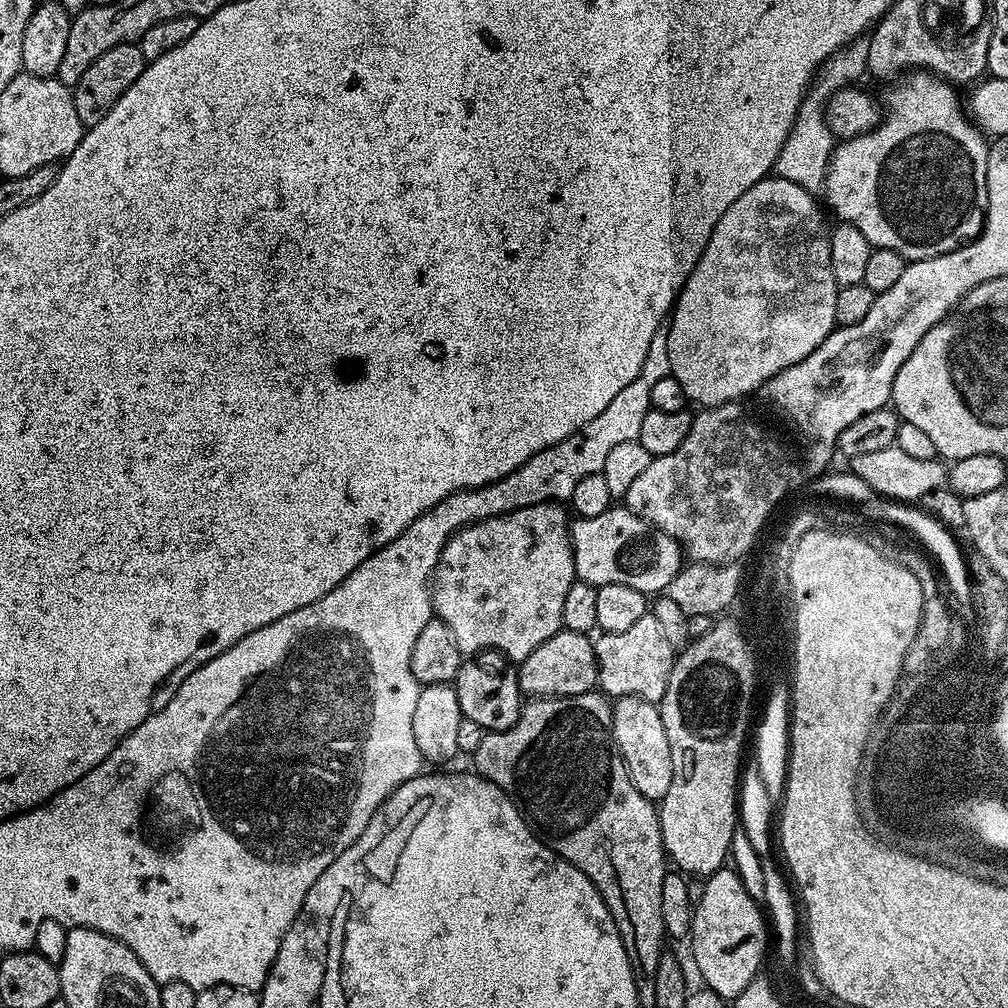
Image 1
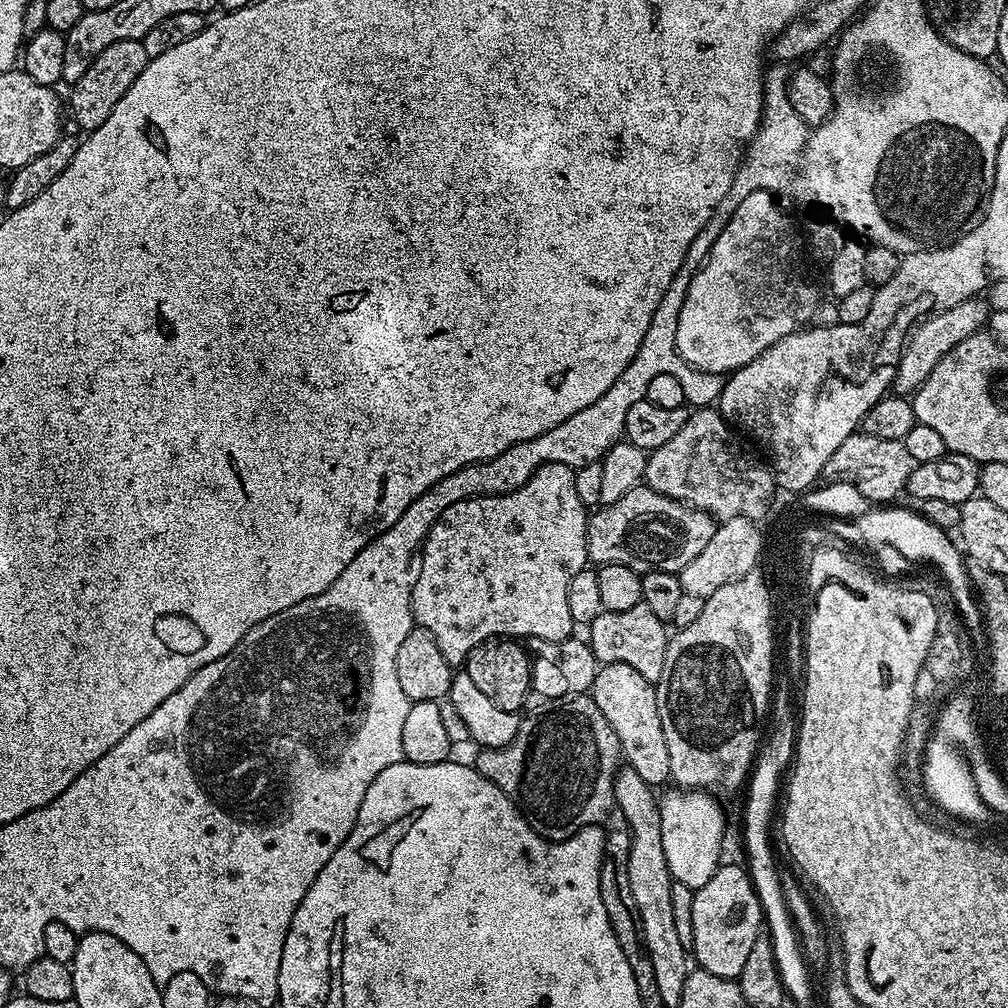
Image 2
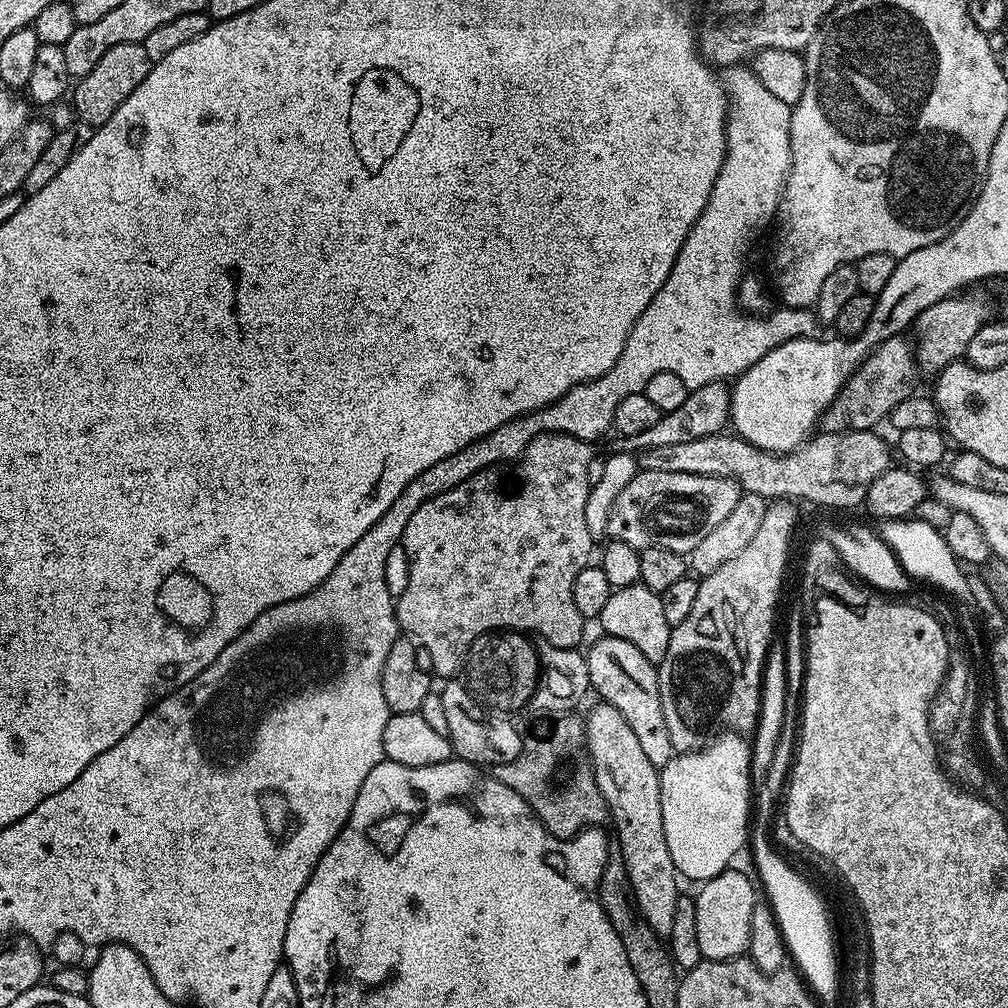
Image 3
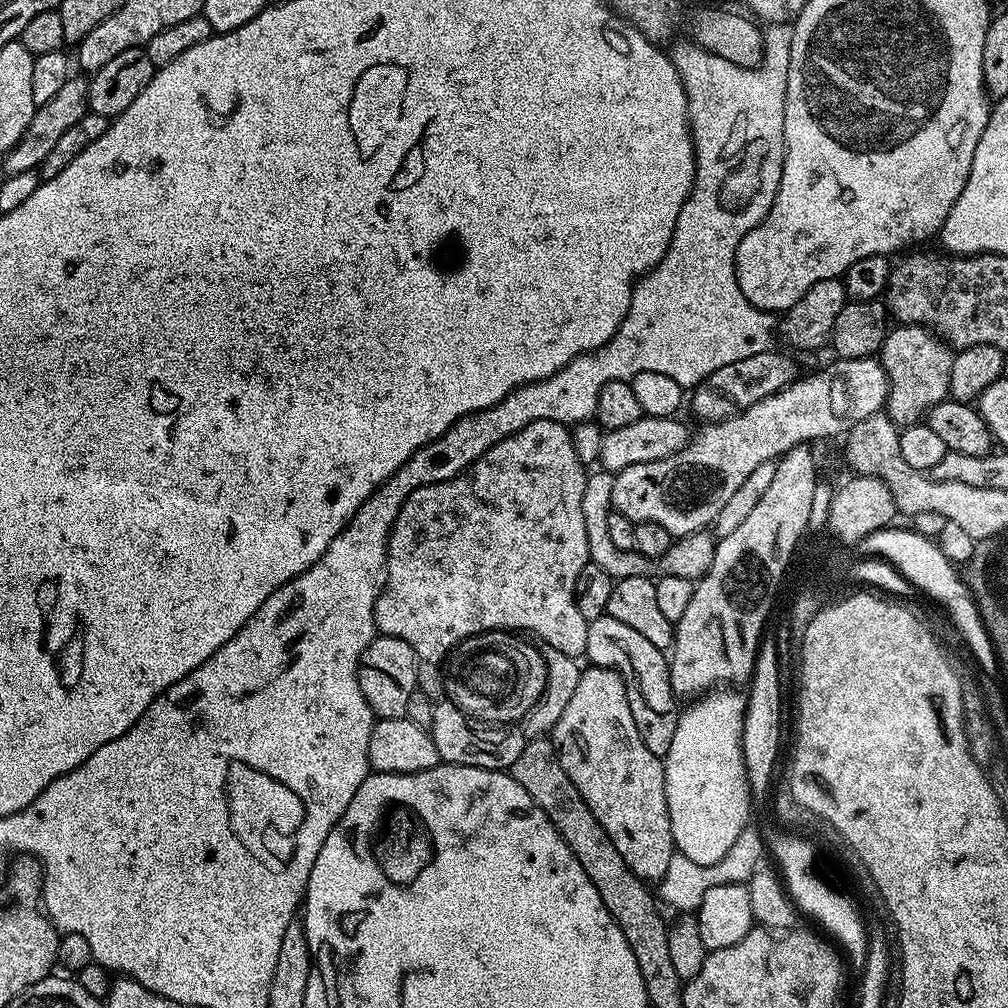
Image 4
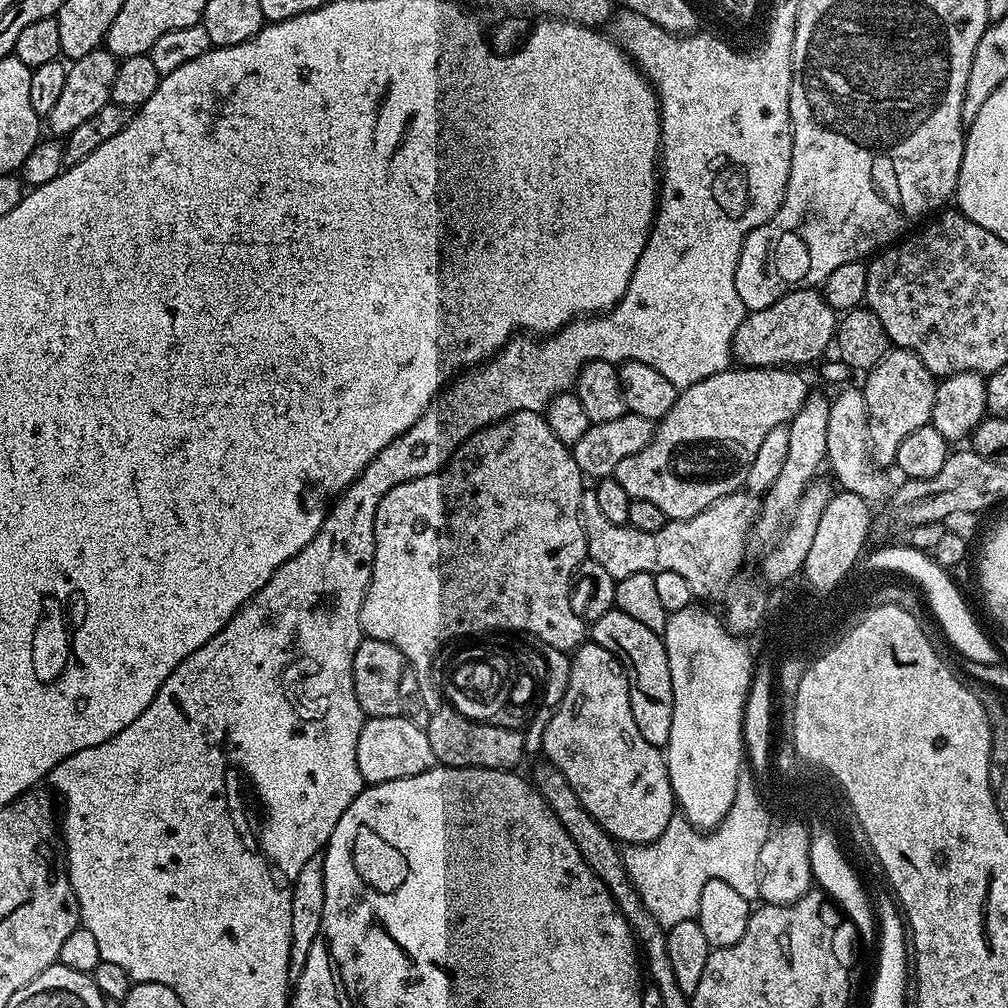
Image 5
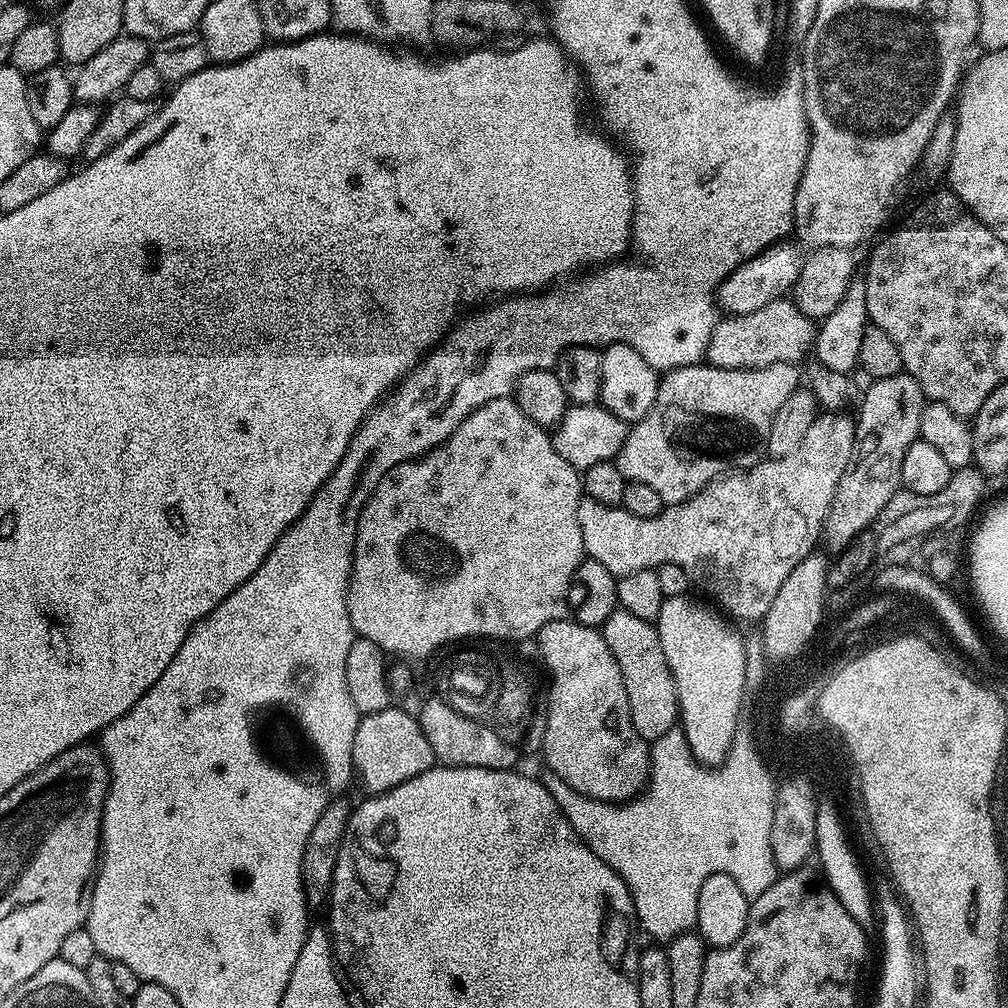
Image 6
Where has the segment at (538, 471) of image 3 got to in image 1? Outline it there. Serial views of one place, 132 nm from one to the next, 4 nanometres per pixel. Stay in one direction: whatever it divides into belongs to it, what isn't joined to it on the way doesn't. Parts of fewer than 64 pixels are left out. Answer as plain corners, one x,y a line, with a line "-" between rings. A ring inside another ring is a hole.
556,502
526,506
501,516
486,518
482,522
471,524
465,528
459,528
448,539
440,555
440,561
436,567
436,575
431,583
432,610
435,619
446,622
446,626
450,626
450,630
454,634
454,642
458,642
458,650
461,654
479,654
486,648
496,648
504,653
509,661
519,662
525,660
530,654
534,654
534,650
538,650
538,646
542,646
542,642
546,642
546,638
554,638
554,634
564,628
562,606
566,602
566,590
570,590
570,586
577,578
574,570
574,554
572,553
570,516
567,511
564,513
560,508
563,507

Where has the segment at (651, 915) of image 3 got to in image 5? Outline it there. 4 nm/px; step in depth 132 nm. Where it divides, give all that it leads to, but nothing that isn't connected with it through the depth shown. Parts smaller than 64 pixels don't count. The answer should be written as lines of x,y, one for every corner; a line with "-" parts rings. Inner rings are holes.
591,642
581,644
571,657
566,694
560,707
553,711
550,726
546,726
543,755
548,755
545,756
547,763
562,770
574,794
578,794
578,802
586,806
588,813
600,822
613,840
624,846
654,842
664,833
678,808
665,753
650,746
650,742
638,734
638,726
630,710
628,675
624,673
620,659
610,654
610,650

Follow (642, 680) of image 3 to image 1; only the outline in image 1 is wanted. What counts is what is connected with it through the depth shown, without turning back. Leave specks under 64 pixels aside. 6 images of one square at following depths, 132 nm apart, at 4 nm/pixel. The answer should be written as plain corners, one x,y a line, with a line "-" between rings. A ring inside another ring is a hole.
637,696
619,697
612,704
612,733
638,794
653,802
664,800
674,778
674,762
670,758
670,738
666,738
659,707

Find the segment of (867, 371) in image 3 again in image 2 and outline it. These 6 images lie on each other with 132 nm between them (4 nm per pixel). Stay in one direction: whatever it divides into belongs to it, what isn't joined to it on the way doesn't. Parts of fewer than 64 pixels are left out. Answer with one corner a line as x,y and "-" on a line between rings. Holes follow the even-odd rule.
973,298
958,302
958,306
950,306
941,312
931,313
919,321
907,337
906,347
900,354
900,365
896,368
894,381
895,395
911,397
915,394
922,386
922,382
926,382
926,378
930,378
930,370
934,370
934,366
938,366
938,362
942,362
942,358
946,354
950,354
950,350
954,350
954,346
958,346
958,342
962,342
966,338
973,336
975,332
981,331
987,325
989,315
990,305
987,299

